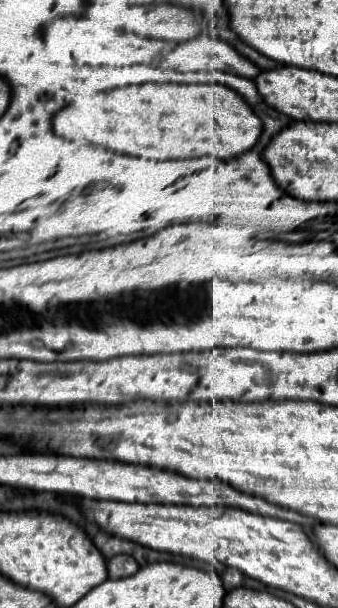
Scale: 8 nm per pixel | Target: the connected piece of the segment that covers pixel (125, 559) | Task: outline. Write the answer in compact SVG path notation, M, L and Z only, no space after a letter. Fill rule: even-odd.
M119 554L107 562L107 570L109 570L109 578L127 578L133 576L139 570L139 566L133 560L133 556Z

